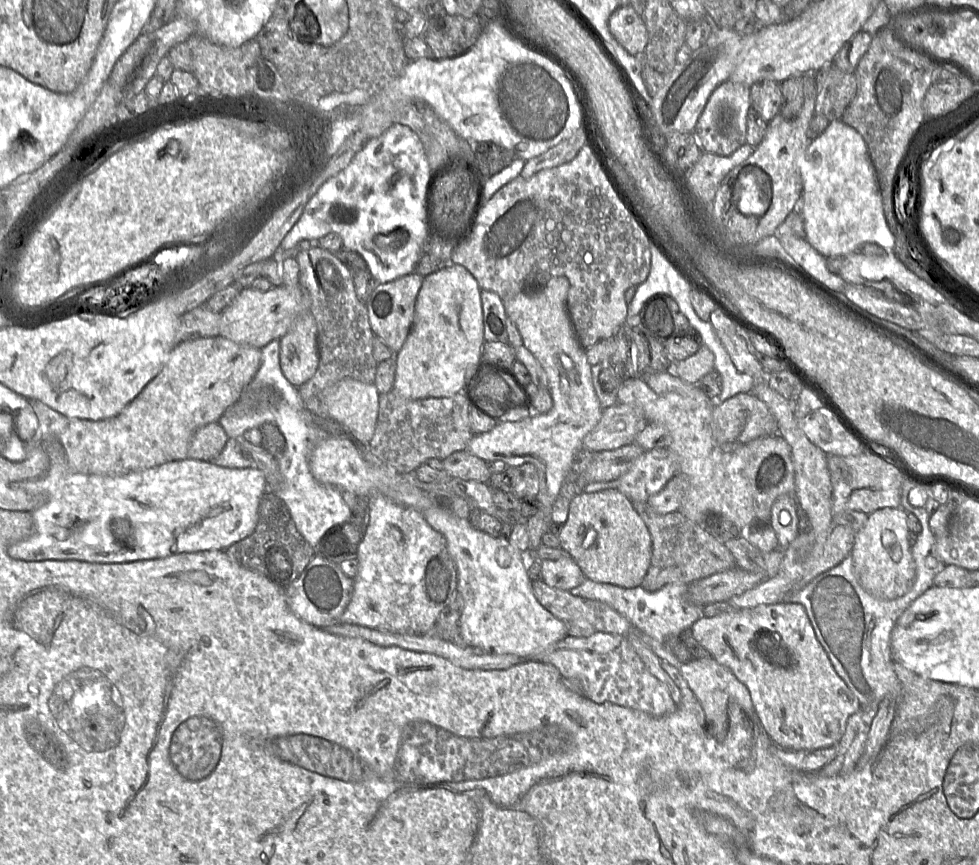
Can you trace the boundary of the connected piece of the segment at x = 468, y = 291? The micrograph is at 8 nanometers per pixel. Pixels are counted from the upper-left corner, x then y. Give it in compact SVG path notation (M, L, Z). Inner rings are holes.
M458 264L424 277L410 333L402 349L394 355L397 368L392 392L410 400L446 398L462 393L471 406L471 390L485 366L481 291L473 275Z

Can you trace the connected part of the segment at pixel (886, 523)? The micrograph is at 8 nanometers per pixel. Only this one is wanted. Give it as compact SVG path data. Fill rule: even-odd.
M901 506L882 508L868 514L865 526L855 534L850 556L854 573L869 594L880 599L895 599L910 590L916 575L916 566L910 545L908 512Z

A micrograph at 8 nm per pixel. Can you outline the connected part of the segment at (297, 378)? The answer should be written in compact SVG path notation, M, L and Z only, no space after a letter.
M309 310L295 318L279 343L281 370L286 379L299 388L314 376L319 366L317 323Z

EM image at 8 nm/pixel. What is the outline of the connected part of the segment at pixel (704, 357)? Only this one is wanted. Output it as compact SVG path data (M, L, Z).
M702 344L694 355L672 363L674 375L689 384L698 384L703 376L714 370L714 354Z

